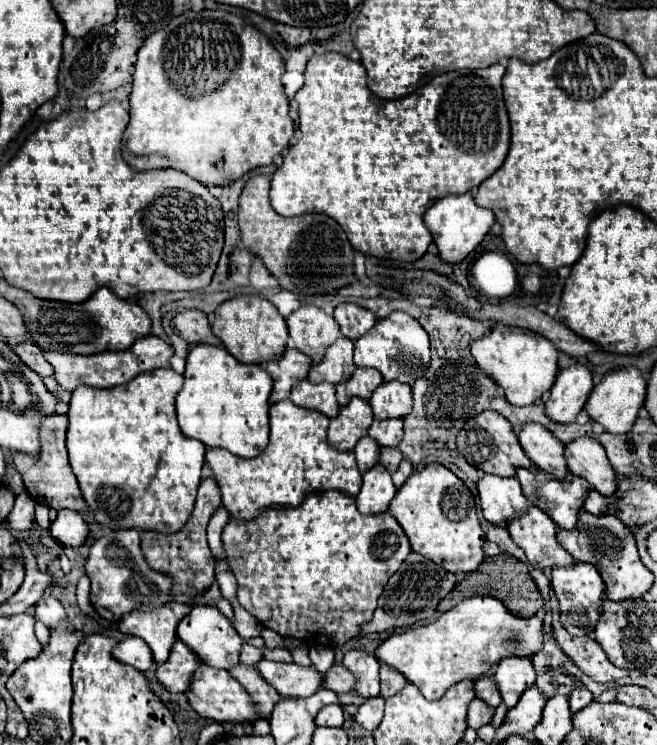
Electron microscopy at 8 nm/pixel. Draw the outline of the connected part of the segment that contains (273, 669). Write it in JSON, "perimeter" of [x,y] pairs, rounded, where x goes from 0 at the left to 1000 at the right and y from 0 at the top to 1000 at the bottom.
{"perimeter":[[[402,885],[390,893],[390,901],[432,938],[463,938],[490,922],[490,903],[484,903],[475,893],[460,895],[451,890],[420,890]]]}

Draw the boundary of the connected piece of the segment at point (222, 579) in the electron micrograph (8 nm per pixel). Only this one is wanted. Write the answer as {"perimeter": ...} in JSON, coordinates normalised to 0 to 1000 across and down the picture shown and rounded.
{"perimeter":[[[329,750],[329,783],[335,785],[341,804],[359,801],[359,774],[353,772],[347,756],[341,756],[338,750]]]}

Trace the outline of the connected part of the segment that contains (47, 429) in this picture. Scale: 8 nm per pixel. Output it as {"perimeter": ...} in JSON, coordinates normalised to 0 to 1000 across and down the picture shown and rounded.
{"perimeter":[[[73,557],[61,568],[61,608],[58,611],[43,611],[43,608],[18,608],[21,627],[30,632],[37,640],[40,659],[52,670],[52,675],[73,678],[85,686],[91,683],[113,683],[113,686],[134,686],[134,678],[125,670],[119,646],[107,630],[104,621],[104,608],[100,608],[100,570],[104,560],[100,557]]]}

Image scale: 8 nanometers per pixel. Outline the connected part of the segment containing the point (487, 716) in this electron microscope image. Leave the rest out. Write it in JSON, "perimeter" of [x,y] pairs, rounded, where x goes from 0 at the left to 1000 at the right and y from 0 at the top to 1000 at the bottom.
{"perimeter":[[[721,938],[712,949],[712,973],[718,979],[731,979],[734,973],[746,973],[752,962],[752,952],[743,949],[734,938]]]}

